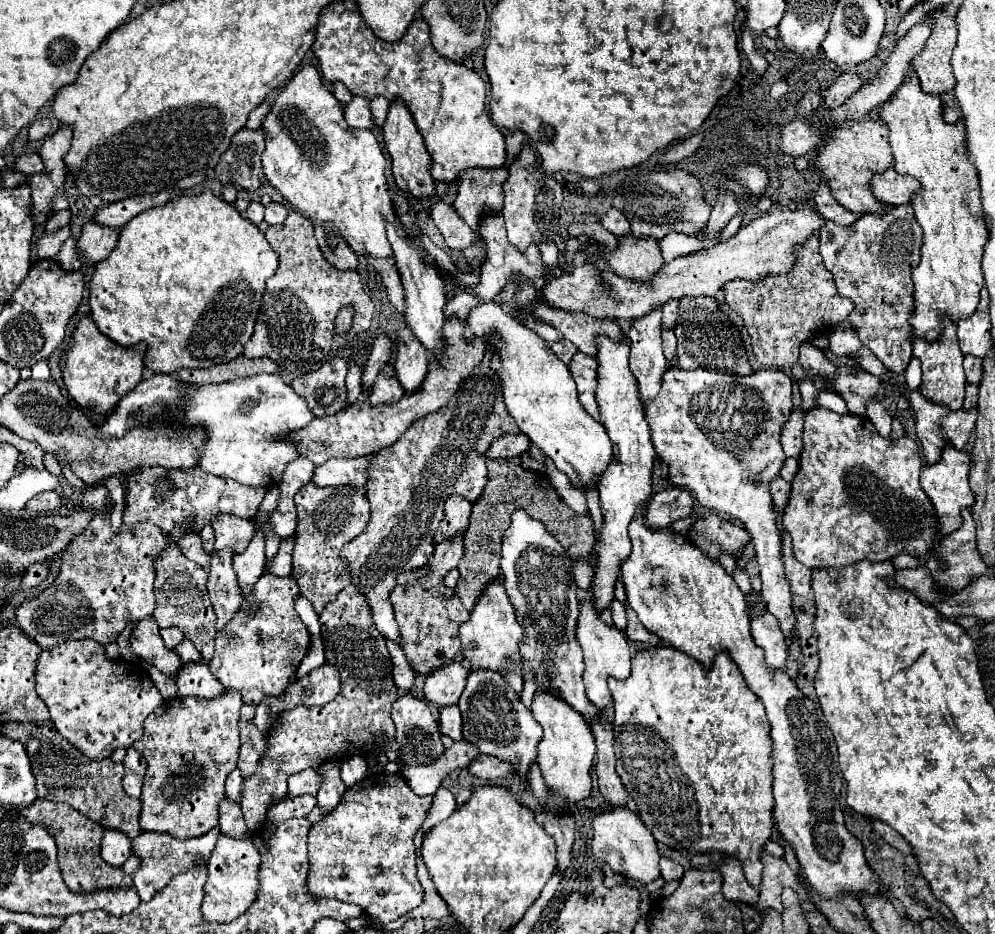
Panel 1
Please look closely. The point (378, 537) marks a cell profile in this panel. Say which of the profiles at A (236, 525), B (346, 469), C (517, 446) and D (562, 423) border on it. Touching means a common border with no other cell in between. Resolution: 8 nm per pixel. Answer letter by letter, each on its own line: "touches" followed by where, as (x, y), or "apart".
A: apart
B: touches (368, 473)
C: touches (498, 438)
D: touches (502, 390)

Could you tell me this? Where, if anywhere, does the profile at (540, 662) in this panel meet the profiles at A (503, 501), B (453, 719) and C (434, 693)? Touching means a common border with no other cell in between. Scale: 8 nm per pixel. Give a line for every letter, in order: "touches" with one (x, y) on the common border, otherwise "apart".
A: touches (544, 527)
B: apart
C: apart

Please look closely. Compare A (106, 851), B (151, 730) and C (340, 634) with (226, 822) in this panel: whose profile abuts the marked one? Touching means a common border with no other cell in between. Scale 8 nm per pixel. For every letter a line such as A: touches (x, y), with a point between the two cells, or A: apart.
A: apart
B: touches (218, 811)
C: touches (244, 820)

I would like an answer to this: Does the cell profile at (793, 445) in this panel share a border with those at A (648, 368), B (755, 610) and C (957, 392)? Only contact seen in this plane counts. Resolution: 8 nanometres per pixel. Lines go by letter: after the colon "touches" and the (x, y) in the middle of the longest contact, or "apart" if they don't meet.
A: apart
B: apart
C: apart

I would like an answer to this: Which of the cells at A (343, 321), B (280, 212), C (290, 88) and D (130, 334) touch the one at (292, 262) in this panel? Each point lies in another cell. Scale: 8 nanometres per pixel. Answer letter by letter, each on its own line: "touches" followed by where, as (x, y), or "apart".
A: touches (351, 323)
B: touches (283, 221)
C: touches (302, 214)
D: touches (264, 288)

